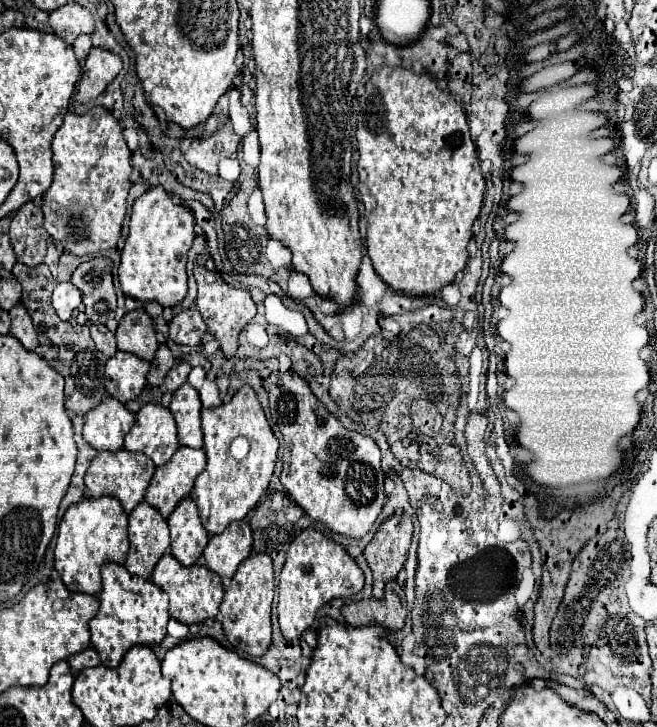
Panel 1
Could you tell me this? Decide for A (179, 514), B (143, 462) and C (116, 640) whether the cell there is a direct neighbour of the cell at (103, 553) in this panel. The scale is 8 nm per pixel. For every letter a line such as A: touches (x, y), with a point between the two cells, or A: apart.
A: apart
B: touches (114, 498)
C: touches (101, 576)

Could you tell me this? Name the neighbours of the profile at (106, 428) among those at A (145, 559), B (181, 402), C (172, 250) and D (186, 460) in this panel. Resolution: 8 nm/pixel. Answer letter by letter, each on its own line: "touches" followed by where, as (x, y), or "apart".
A: apart
B: apart
C: apart
D: apart

